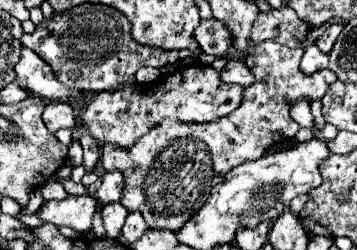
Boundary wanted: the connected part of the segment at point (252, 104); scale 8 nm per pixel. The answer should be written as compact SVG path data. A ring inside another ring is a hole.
M265 40L265 44L257 44L257 52L251 52L245 60L253 70L255 82L245 88L241 108L229 116L209 124L165 120L127 150L105 144L101 154L103 168L121 170L127 182L121 204L131 212L139 210L151 230L177 232L177 228L205 204L211 188L221 182L233 166L259 160L267 148L295 138L301 126L289 116L293 102L301 98L319 100L325 96L327 86L337 80L327 68L305 76L299 68L301 56L301 48L287 48L275 40Z

